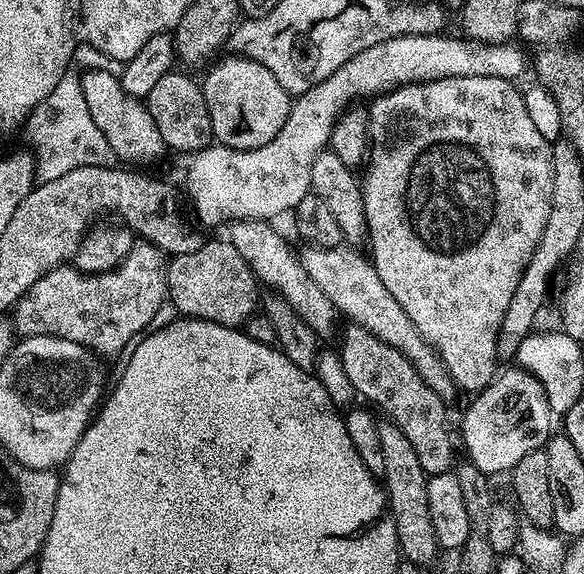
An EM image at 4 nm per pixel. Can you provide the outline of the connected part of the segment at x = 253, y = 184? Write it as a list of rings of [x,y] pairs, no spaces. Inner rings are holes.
[[[444,33],[404,34],[359,52],[359,56],[347,60],[343,68],[317,82],[307,92],[296,95],[283,128],[279,128],[275,140],[263,144],[263,148],[236,150],[214,144],[197,151],[188,159],[185,182],[202,222],[217,226],[235,218],[277,220],[280,214],[296,211],[299,200],[311,193],[311,168],[318,154],[328,147],[337,119],[356,103],[353,102],[356,98],[372,100],[390,90],[398,90],[400,86],[412,86],[414,82],[459,76],[517,80],[525,70],[525,62],[527,66],[527,54],[520,45],[482,44],[461,36],[445,37]]]

